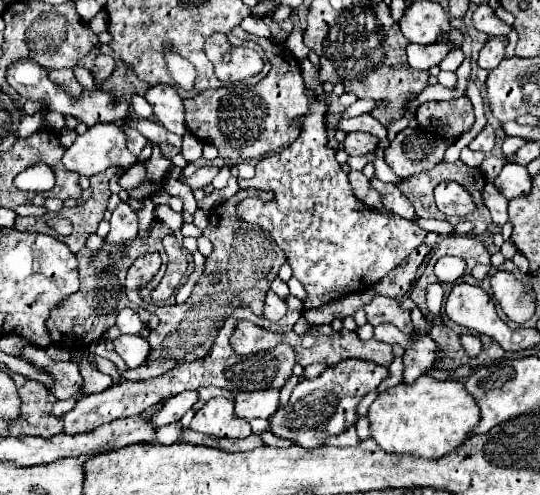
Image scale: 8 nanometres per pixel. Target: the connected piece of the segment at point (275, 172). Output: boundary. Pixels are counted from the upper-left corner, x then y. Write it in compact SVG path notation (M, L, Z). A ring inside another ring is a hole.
M322 101L310 103L310 111L306 113L300 137L292 145L284 147L282 151L266 155L256 163L256 177L252 179L254 187L272 191L274 199L264 203L262 199L248 197L238 205L236 211L238 217L242 217L242 221L256 223L258 227L268 229L272 233L272 239L286 253L286 261L290 263L294 277L308 291L304 309L314 309L342 295L370 289L376 281L380 281L394 267L398 267L408 257L408 253L416 249L426 237L426 231L414 225L412 221L406 221L400 215L392 215L392 217L382 215L362 205L354 197L346 173L340 169L340 163L334 159L334 151L326 145L324 113L326 113L326 103Z

